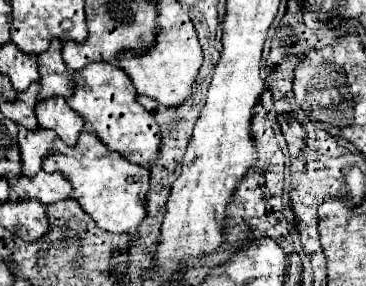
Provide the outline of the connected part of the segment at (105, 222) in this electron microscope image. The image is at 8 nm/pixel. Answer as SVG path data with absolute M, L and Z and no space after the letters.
M82 130L74 146L64 144L60 138L44 160L44 170L60 170L72 182L72 198L78 200L84 212L92 216L98 228L114 234L132 234L146 218L142 190L150 184L150 172L138 164L124 160L118 152L106 150L106 146L90 132Z

